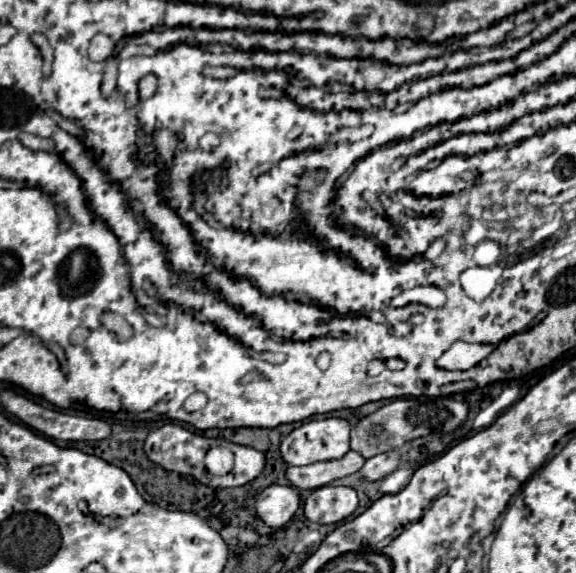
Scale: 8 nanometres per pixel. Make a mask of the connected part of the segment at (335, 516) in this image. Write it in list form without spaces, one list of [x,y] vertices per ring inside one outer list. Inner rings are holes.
[[[321,486],[305,500],[305,518],[317,524],[335,524],[349,518],[359,506],[357,492],[347,486]]]

